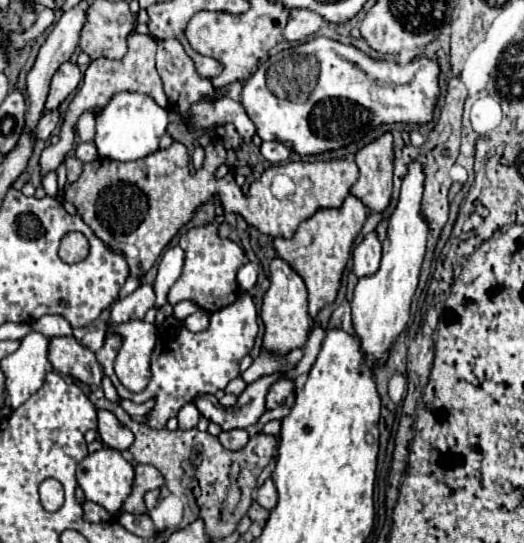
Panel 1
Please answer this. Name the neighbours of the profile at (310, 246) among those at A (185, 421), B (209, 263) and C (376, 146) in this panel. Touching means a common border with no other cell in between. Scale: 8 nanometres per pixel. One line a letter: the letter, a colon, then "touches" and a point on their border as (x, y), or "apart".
A: apart
B: apart
C: touches (360, 201)

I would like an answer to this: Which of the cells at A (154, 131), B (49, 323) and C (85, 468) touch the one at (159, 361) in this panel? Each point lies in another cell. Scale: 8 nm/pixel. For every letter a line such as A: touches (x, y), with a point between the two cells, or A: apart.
A: apart
B: apart
C: apart

